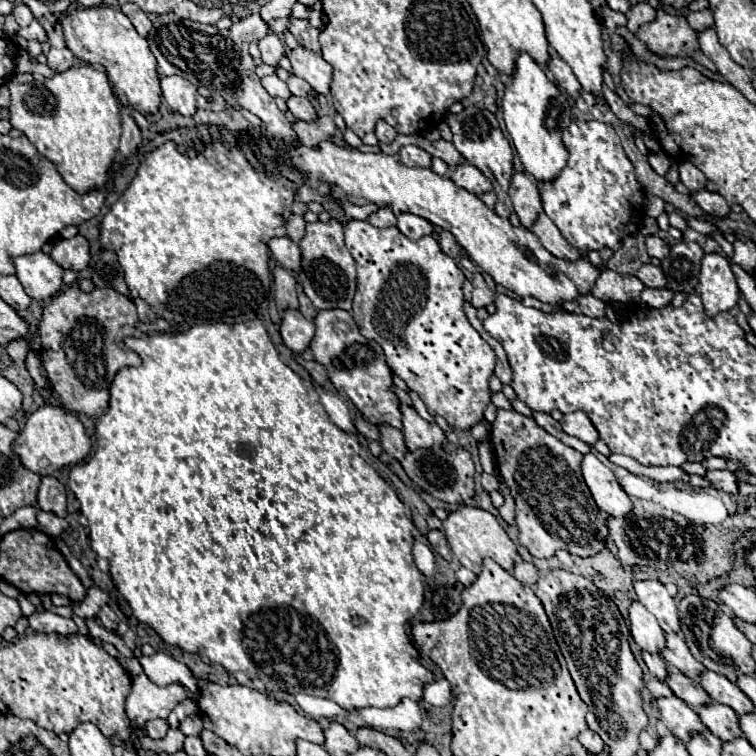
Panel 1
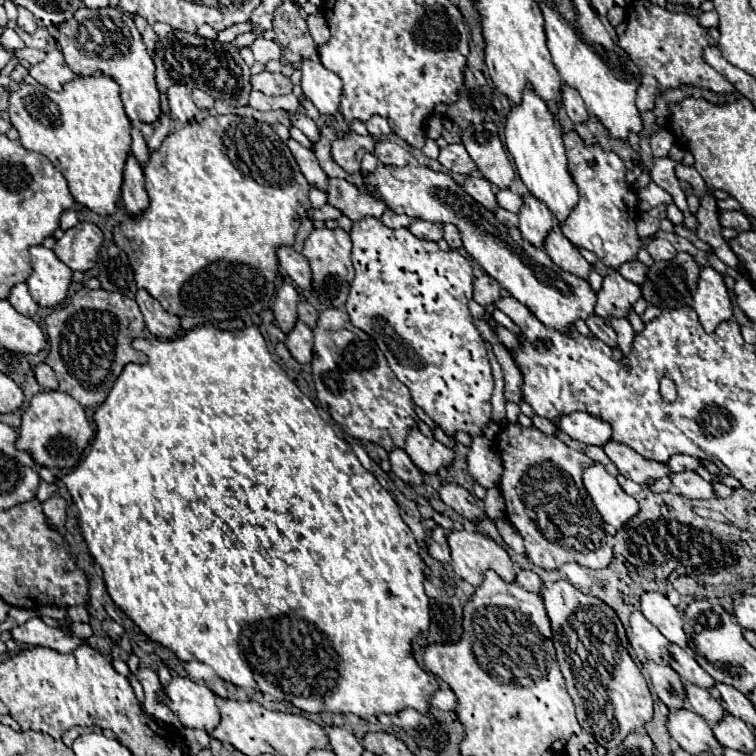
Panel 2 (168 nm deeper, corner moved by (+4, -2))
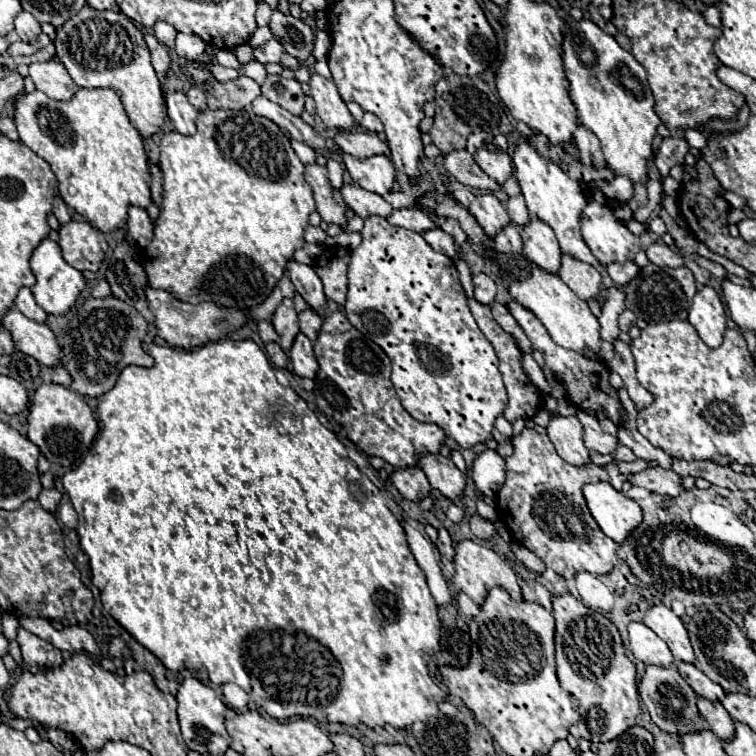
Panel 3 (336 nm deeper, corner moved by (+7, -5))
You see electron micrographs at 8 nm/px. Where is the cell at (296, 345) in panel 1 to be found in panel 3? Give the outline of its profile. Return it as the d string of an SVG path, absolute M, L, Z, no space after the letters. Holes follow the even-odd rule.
M298 333L294 347L290 351L290 361L292 361L296 375L314 379L314 375L318 371L318 361L316 361L314 351L312 351L312 341L304 333Z

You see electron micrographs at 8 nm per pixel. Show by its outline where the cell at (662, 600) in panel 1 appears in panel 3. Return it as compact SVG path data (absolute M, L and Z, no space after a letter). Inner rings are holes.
M654 605L644 615L644 625L648 625L660 639L666 641L676 661L694 663L694 651L688 639L688 631L678 615L666 605Z

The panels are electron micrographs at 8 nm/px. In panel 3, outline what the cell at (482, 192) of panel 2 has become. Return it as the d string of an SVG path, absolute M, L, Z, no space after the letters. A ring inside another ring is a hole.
M492 193L476 197L470 203L468 211L476 217L478 225L484 229L484 233L488 237L498 235L498 231L502 231L502 227L508 227L512 223L512 219L508 217L504 205Z

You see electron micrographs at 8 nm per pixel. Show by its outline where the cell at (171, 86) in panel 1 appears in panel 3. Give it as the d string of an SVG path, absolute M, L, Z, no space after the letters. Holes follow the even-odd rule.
M168 93L166 109L168 109L168 117L178 133L194 135L194 131L196 131L194 121L196 121L198 111L190 105L190 101L186 99L184 93Z

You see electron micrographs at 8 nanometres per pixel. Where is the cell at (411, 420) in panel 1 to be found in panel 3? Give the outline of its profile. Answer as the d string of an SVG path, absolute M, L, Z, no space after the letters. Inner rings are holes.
M422 455L420 467L424 469L430 485L438 489L450 501L462 497L466 487L466 475L452 463L452 459L442 455Z

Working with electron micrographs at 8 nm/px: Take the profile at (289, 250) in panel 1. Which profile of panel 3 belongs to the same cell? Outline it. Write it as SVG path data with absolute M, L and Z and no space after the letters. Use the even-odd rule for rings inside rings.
M296 261L288 263L288 277L294 283L296 291L304 297L304 301L314 309L314 311L324 311L326 305L326 297L324 297L324 289L322 289L322 281L316 275L316 271L308 265L300 265Z

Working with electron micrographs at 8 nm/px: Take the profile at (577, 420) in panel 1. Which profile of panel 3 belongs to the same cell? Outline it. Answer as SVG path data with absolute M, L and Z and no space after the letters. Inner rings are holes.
M580 411L576 415L584 427L584 441L586 441L586 447L592 449L592 451L598 451L602 455L612 455L618 447L618 439L614 435L608 435L600 429L598 421L594 417L590 417L588 413Z

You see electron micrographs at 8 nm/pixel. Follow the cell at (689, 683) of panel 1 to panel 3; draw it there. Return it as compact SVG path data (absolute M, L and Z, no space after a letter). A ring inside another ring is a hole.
M700 697L698 711L708 721L708 729L714 735L718 735L722 741L734 739L734 721L728 715L728 711L722 707L720 701L708 701L708 699Z

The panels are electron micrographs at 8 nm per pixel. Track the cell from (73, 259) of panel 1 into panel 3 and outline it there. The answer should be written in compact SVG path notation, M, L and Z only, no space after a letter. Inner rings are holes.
M70 221L62 225L58 233L60 233L58 243L62 247L64 259L72 267L76 267L78 271L100 269L106 249L108 249L108 243L100 229L92 227L88 221L82 221L82 223Z

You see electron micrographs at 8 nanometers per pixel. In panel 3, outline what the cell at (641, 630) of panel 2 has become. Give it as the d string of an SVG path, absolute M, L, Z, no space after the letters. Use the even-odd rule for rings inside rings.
M630 623L628 633L630 633L630 651L638 661L662 667L670 667L674 663L668 645L644 623Z

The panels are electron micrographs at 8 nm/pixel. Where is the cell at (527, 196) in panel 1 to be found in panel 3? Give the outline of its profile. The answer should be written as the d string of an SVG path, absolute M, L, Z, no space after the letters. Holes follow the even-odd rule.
M532 219L520 229L520 235L524 241L526 257L546 273L558 275L562 263L562 249L558 247L554 231L540 219Z

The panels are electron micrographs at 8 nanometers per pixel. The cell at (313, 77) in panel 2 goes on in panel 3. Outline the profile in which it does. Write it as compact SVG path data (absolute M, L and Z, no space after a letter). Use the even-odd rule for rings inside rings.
M314 73L310 77L310 89L312 89L312 99L316 101L316 113L322 119L324 127L350 129L356 125L354 117L350 115L346 103L338 93L338 87L332 81Z

